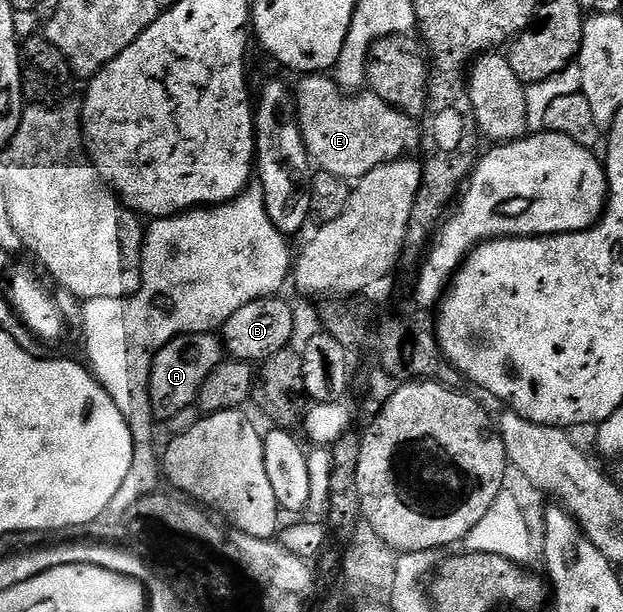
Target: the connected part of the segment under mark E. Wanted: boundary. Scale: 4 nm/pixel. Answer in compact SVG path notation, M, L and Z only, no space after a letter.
M307 74L302 77L299 85L294 85L295 112L299 116L299 129L307 147L307 155L323 167L322 171L336 180L344 182L359 181L363 175L369 174L374 168L385 166L389 162L400 159L404 155L407 143L411 140L412 117L401 110L389 106L377 94L368 90L359 90L348 94L327 74Z

